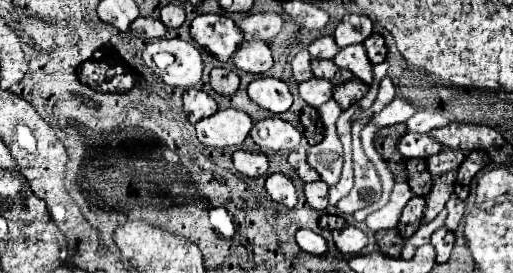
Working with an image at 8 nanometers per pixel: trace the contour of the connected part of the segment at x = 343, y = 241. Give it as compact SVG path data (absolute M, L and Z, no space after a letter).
M346 226L342 230L334 230L332 238L334 238L336 248L342 254L358 254L368 244L366 234L356 226Z

